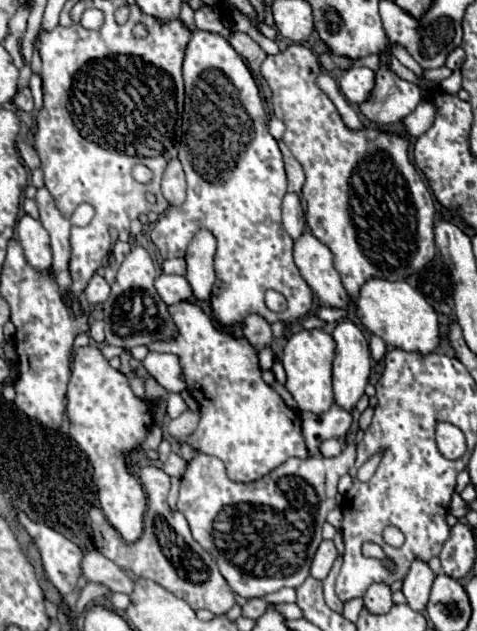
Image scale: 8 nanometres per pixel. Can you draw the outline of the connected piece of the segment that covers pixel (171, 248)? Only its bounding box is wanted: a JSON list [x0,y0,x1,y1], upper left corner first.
[151,31,313,327]

